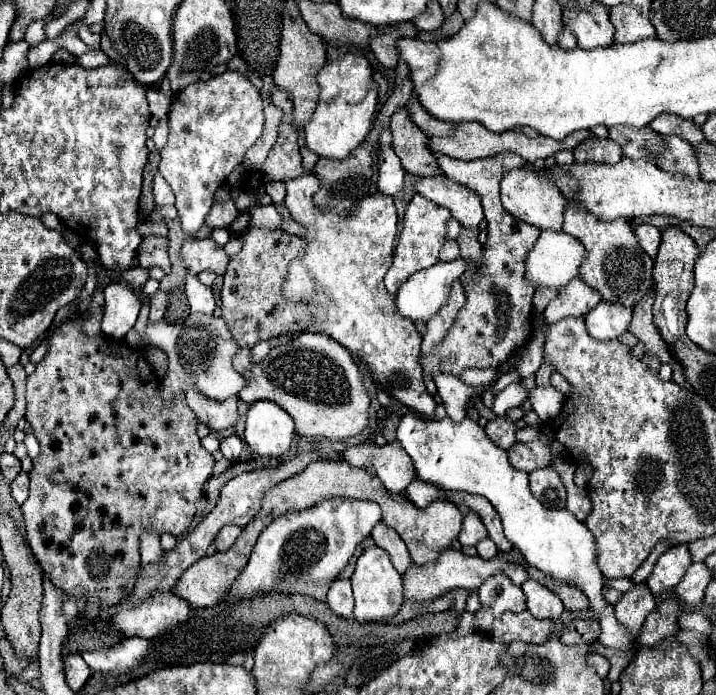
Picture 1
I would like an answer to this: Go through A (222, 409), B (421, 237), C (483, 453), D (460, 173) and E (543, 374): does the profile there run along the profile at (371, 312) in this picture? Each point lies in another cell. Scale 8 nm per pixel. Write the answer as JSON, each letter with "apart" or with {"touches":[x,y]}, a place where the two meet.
{"A":"apart","B":{"touches":[387,271]},"C":{"touches":[421,414]},"D":{"touches":[420,363]},"E":"apart"}

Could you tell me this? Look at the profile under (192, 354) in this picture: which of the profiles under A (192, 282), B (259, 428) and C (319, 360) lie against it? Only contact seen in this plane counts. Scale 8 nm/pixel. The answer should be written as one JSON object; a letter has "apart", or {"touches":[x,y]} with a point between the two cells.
{"A":{"touches":[202,312]},"B":"apart","C":{"touches":[244,385]}}

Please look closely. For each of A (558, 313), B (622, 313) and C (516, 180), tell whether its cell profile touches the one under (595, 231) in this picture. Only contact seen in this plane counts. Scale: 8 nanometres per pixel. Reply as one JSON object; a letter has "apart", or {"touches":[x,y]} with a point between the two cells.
{"A":{"touches":[591,287]},"B":{"touches":[617,303]},"C":{"touches":[563,214]}}

